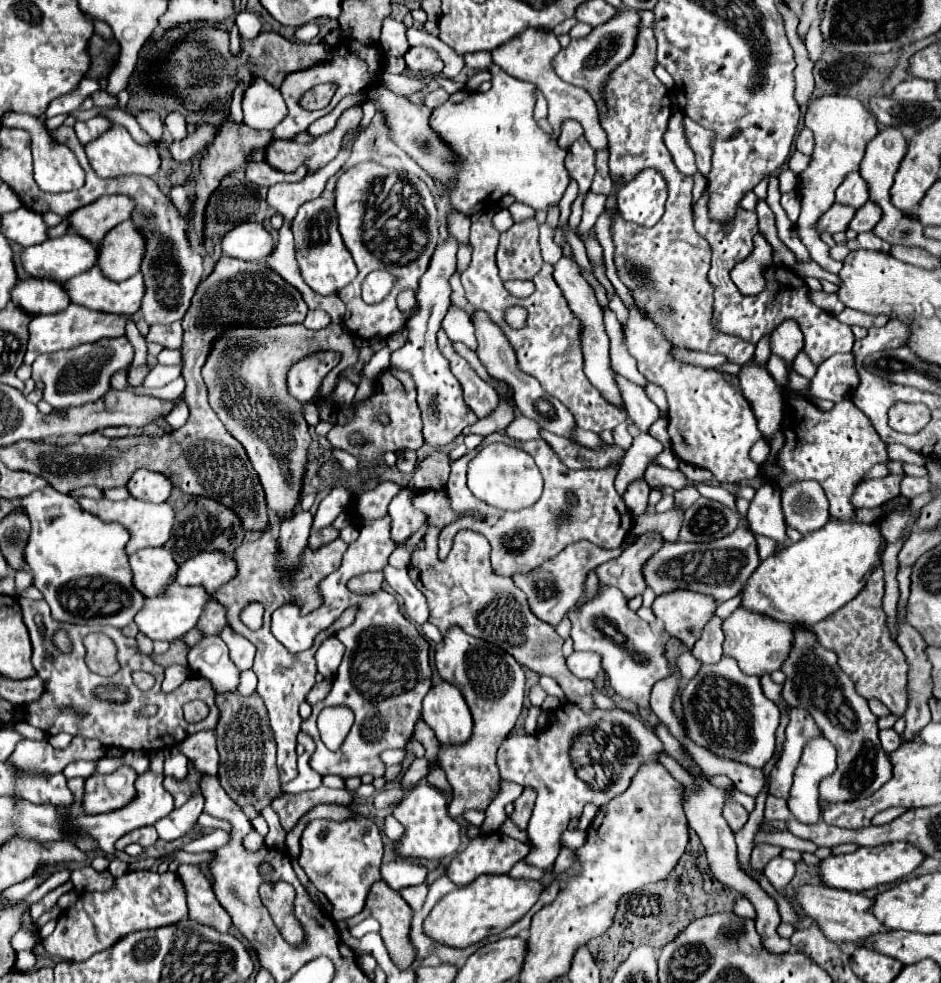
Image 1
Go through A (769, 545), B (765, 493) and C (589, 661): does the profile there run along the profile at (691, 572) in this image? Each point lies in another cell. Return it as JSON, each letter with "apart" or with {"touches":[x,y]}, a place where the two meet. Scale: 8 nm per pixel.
{"A":{"touches":[757,548]},"B":{"touches":[751,530]},"C":"apart"}

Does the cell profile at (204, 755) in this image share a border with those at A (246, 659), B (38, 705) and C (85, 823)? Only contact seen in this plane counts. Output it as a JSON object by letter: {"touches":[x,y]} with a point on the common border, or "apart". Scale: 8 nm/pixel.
{"A":"apart","B":{"touches":[196,732]},"C":"apart"}

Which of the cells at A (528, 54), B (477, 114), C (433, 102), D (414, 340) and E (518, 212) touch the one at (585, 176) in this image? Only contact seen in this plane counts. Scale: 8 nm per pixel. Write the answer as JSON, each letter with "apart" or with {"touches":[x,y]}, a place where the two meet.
{"A":{"touches":[589,143]},"B":{"touches":[565,165]},"C":"apart","D":"apart","E":"apart"}

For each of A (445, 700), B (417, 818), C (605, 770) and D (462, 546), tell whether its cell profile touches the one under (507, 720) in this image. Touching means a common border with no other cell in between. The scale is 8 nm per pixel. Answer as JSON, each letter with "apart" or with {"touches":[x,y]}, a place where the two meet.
{"A":{"touches":[468,709]},"B":{"touches":[447,807]},"C":{"touches":[496,756]},"D":{"touches":[486,641]}}

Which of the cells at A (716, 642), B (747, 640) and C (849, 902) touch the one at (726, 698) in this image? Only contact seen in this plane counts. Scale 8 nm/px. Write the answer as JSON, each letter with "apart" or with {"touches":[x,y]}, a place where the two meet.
{"A":{"touches":[713,664]},"B":{"touches":[739,667]},"C":"apart"}

